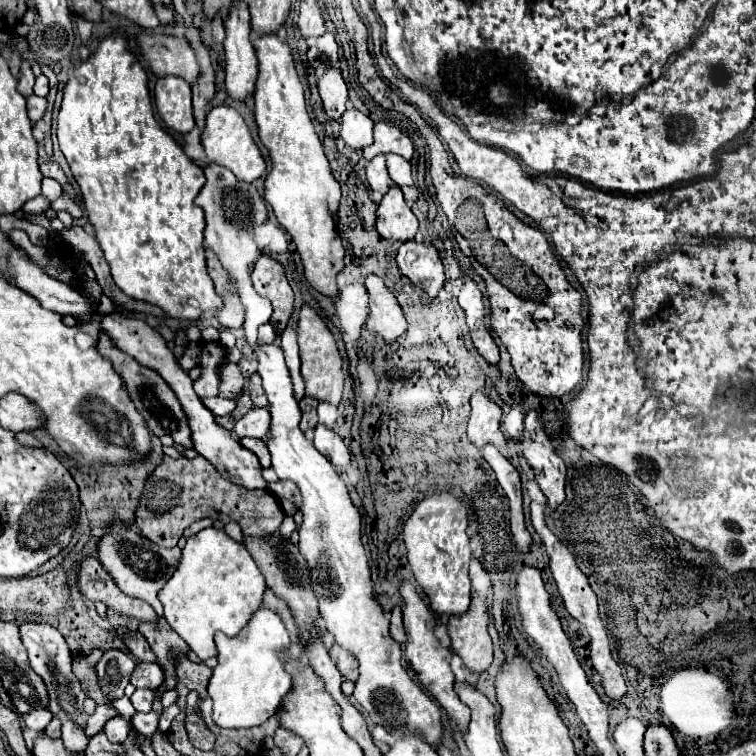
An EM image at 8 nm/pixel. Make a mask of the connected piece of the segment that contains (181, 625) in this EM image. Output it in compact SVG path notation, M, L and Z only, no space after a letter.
M205 528L191 536L183 548L183 556L179 560L179 566L171 580L159 590L159 600L165 610L165 620L169 626L187 642L187 646L201 658L207 660L211 656L217 656L213 636L217 632L223 632L227 636L235 636L247 622L249 616L261 606L263 594L265 594L265 578L259 570L259 566L253 562L251 554L241 542L231 540L223 530L217 528Z

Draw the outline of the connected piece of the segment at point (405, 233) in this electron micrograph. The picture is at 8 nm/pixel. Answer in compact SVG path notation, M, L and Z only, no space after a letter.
M391 184L389 192L379 202L377 232L383 238L403 238L403 242L411 240L417 232L417 218L405 204L405 198L397 184Z

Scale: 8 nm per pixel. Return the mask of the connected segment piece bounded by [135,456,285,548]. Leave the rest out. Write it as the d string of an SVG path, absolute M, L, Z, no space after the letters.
M165 456L161 466L155 468L145 484L139 508L135 512L135 524L153 544L173 548L177 546L183 530L201 518L221 520L223 524L235 520L243 534L269 536L281 526L285 514L279 500L269 490L247 490L243 486L231 484L229 480L221 478L217 470L211 468L211 464L201 456L193 460L183 456L173 460Z

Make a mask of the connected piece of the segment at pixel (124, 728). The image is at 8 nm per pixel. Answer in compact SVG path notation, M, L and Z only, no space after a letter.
M123 716L111 718L111 720L105 724L103 732L107 734L109 742L115 742L115 744L123 744L123 742L127 740L129 732L131 732L131 722L129 722L129 720L125 720Z

